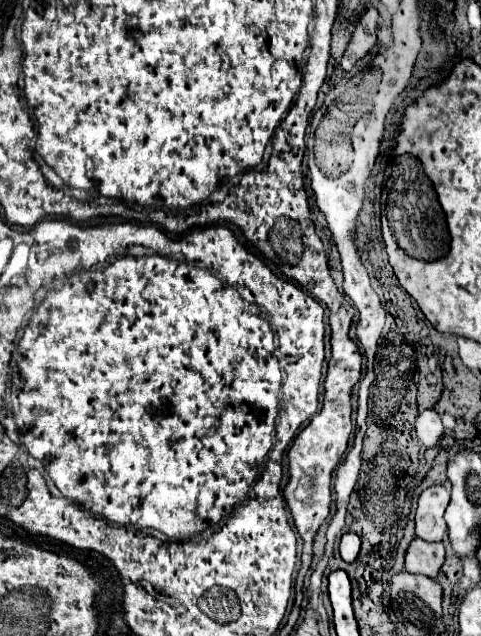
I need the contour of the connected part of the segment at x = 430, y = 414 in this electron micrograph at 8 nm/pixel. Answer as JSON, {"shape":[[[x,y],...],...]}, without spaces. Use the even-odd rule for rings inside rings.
{"shape":[[[425,410],[417,418],[417,438],[425,446],[439,446],[439,442],[445,436],[445,428],[441,424],[441,418],[435,410]]]}

